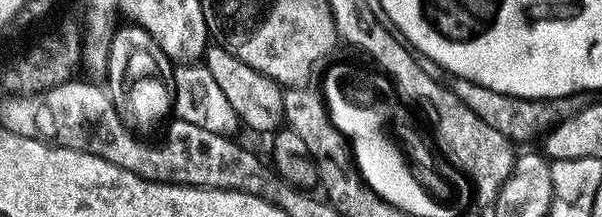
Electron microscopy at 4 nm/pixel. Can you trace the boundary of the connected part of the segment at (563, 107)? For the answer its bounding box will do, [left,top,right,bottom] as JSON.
[428,63,586,145]

